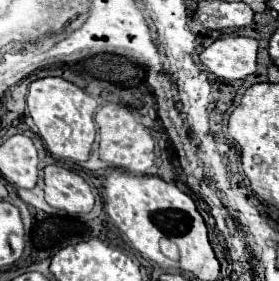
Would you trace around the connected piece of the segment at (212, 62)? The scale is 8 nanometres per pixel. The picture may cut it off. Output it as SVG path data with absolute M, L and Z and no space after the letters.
M223 36L199 54L201 62L223 80L243 80L257 70L257 42L247 36Z

